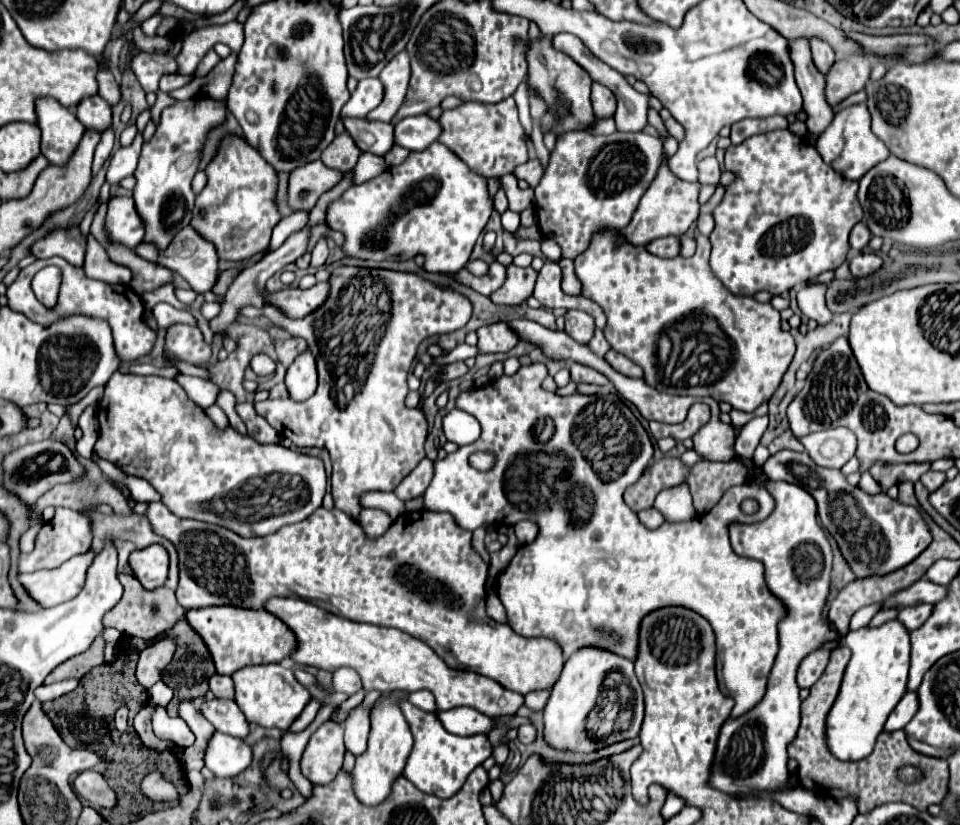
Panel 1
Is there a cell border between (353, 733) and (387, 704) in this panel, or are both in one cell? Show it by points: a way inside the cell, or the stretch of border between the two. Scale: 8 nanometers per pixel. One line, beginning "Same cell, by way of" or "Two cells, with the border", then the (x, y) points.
Two cells, with the border (355, 757), (366, 751), (371, 730), (371, 707), (378, 701), (381, 694)

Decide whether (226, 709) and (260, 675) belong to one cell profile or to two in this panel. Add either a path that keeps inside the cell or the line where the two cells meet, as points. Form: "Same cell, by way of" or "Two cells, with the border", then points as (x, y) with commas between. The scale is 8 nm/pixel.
Two cells, with the border (234, 700), (236, 701), (236, 704), (238, 704), (238, 706), (240, 707), (240, 710), (242, 710), (243, 715), (246, 717), (246, 720), (249, 723)

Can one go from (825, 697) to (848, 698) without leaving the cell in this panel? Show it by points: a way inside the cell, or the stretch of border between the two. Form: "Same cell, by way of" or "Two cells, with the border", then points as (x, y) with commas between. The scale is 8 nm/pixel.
Two cells, with the border (841, 645), (850, 648), (851, 658), (846, 666), (834, 707), (830, 710), (827, 717), (826, 736), (829, 740), (830, 750), (833, 752)

